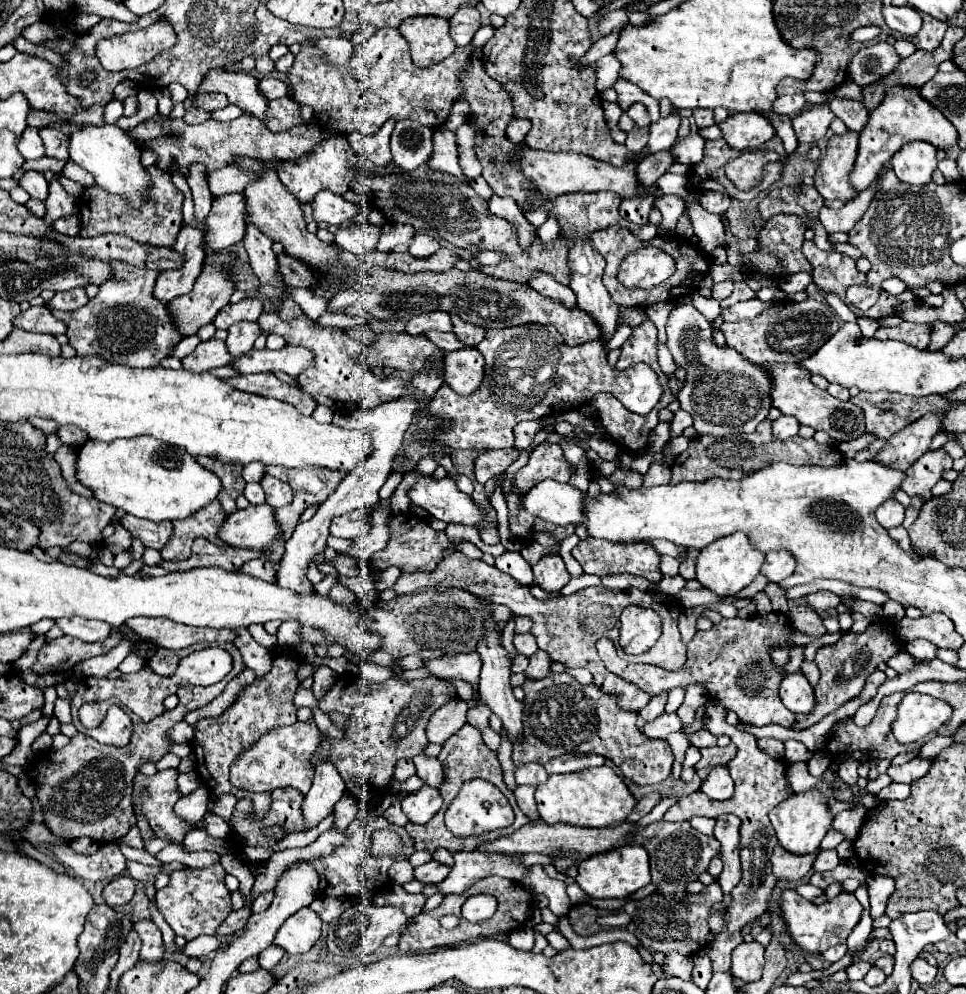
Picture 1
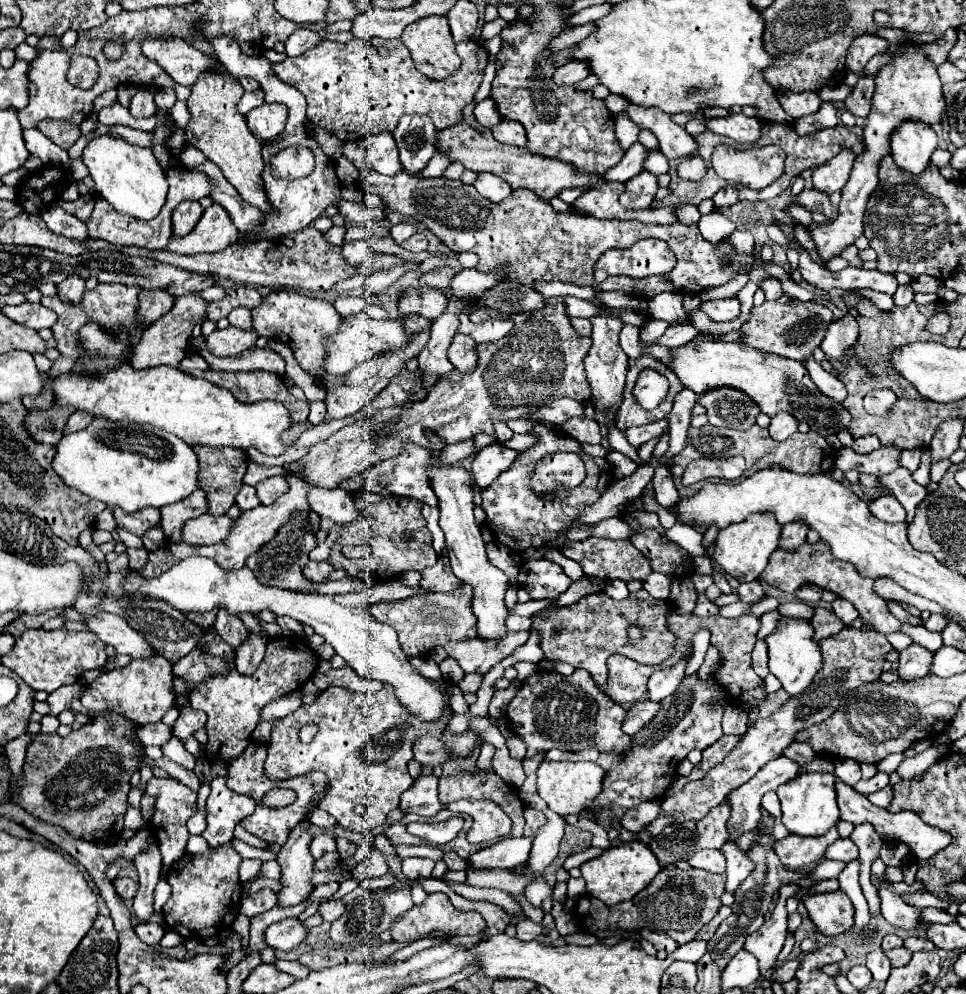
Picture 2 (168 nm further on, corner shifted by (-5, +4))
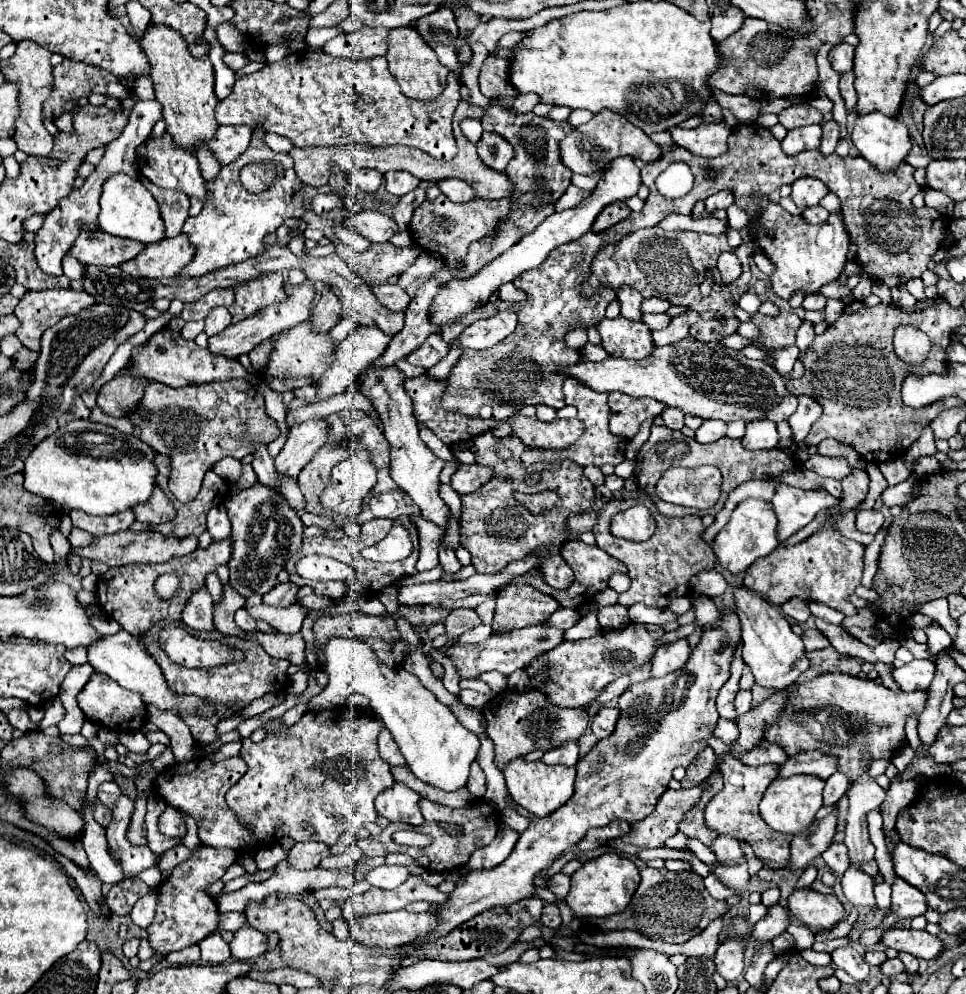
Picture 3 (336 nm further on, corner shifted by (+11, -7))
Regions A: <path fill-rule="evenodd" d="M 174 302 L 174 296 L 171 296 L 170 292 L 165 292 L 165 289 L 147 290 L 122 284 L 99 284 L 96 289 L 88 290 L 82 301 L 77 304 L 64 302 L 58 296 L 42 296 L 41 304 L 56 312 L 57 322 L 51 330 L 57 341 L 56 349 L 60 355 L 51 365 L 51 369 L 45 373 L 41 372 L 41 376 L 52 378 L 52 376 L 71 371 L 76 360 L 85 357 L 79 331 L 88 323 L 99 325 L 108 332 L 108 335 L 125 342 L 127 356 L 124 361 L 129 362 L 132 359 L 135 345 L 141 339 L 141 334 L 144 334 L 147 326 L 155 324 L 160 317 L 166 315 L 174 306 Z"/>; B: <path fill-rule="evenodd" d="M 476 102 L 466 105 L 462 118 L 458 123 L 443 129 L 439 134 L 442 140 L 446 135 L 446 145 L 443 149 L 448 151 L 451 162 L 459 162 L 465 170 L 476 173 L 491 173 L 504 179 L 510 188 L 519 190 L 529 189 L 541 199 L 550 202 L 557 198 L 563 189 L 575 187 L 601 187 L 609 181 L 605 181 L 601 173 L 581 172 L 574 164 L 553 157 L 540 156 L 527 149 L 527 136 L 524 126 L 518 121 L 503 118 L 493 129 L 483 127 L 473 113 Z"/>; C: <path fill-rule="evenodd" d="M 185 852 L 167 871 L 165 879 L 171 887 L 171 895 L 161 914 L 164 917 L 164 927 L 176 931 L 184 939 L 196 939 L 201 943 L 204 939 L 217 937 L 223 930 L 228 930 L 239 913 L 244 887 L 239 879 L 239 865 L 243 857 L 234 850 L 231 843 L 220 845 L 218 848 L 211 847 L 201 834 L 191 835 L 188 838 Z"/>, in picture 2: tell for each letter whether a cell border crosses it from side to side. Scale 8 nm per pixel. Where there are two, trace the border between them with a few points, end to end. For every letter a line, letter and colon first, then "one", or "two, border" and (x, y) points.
A: two, border (143, 289), (138, 296), (137, 319), (146, 326)
B: two, border (491, 130), (492, 135), (501, 142), (526, 147)
C: two, border (216, 849), (206, 853), (186, 853)

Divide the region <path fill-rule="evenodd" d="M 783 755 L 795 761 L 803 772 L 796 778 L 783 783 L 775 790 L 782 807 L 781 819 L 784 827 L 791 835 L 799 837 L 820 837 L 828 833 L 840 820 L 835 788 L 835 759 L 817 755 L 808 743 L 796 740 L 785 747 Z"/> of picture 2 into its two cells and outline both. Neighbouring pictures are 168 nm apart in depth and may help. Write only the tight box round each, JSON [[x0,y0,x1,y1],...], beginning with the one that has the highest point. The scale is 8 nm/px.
[[783,740,835,775],[775,771,840,837]]

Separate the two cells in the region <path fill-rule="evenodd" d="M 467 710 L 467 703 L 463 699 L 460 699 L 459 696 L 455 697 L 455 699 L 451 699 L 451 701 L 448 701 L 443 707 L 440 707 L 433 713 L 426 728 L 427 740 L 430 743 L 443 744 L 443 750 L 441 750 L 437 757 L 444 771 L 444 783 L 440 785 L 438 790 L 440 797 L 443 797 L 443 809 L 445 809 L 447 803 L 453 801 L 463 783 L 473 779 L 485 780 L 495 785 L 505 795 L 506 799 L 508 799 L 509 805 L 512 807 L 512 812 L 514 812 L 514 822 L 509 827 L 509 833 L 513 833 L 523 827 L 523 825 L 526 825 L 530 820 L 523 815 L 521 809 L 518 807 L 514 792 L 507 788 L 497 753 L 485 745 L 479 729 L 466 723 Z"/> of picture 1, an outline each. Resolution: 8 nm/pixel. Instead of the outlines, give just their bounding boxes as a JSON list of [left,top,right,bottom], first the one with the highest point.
[[426,697,467,744],[437,722,530,833]]

